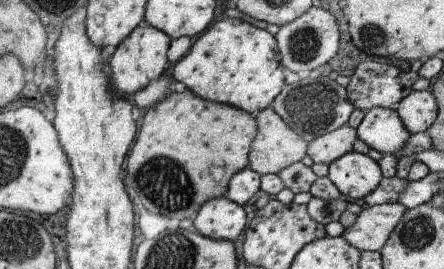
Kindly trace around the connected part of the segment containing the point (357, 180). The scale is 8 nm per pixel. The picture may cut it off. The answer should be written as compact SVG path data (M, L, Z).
M353 150L329 165L327 177L341 194L361 200L379 186L383 176L378 161Z

